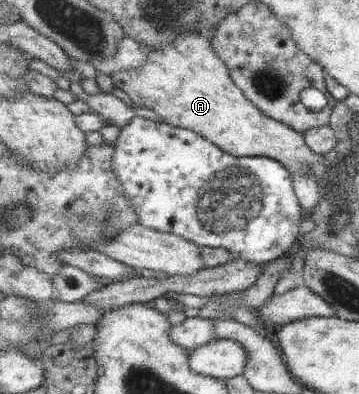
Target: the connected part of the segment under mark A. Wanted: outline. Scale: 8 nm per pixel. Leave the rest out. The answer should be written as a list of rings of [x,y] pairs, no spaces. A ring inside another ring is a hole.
[[[185,30],[173,41],[165,42],[160,48],[142,45],[148,54],[141,67],[135,69],[122,69],[110,75],[113,85],[121,89],[138,107],[152,109],[160,116],[160,121],[190,129],[201,137],[216,144],[225,153],[235,157],[265,156],[280,161],[292,174],[305,170],[316,175],[320,183],[326,178],[329,163],[321,162],[322,155],[313,153],[307,146],[305,132],[299,132],[272,117],[267,117],[245,94],[231,77],[228,65],[219,57],[213,47],[211,33],[192,32]]]

